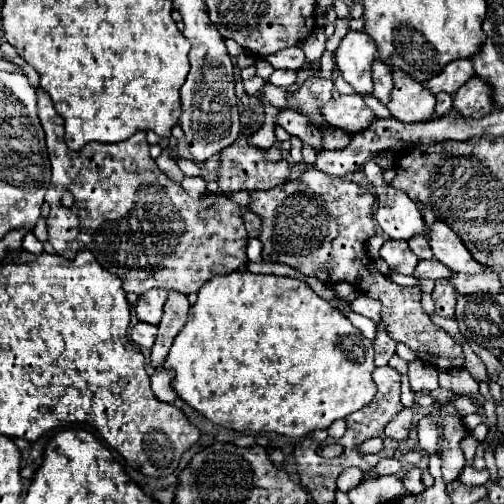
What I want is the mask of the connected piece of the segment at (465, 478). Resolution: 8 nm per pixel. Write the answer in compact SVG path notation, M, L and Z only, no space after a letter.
M471 466L463 468L463 472L461 472L461 476L459 476L459 480L461 480L463 484L467 484L467 486L487 484L487 480L489 480L489 478L491 478L489 470L475 470L475 468L471 468Z

